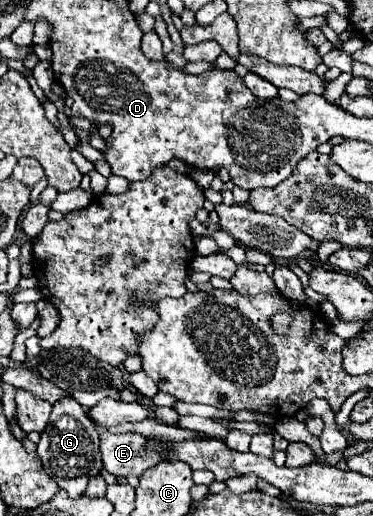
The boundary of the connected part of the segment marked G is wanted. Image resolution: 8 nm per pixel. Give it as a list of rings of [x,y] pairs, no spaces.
[[[65,397],[53,405],[49,425],[41,433],[41,441],[37,445],[37,455],[43,463],[45,473],[59,485],[59,489],[65,489],[69,497],[83,495],[89,477],[97,477],[101,473],[103,461],[99,451],[97,427],[73,397]]]

